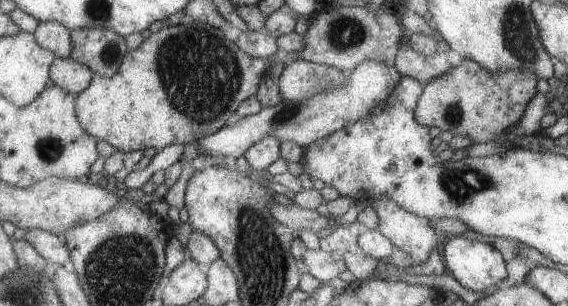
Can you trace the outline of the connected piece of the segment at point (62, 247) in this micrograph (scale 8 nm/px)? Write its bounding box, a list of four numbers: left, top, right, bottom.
[22,229,68,265]

